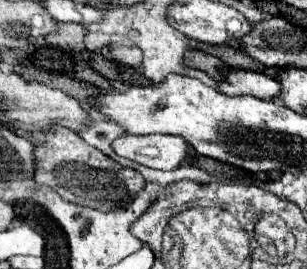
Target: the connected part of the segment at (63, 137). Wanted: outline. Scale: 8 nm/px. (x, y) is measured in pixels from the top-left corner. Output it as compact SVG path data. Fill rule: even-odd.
M52 127L46 133L46 141L36 147L34 181L38 185L52 187L64 201L86 205L98 211L128 207L134 195L146 187L144 177L136 169L122 167L66 127Z

